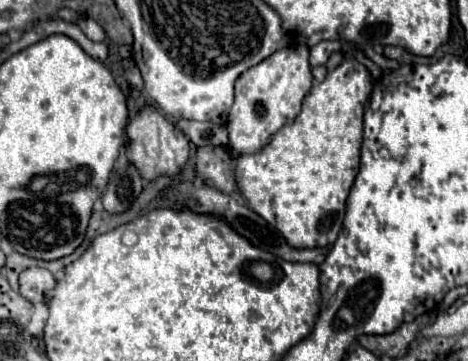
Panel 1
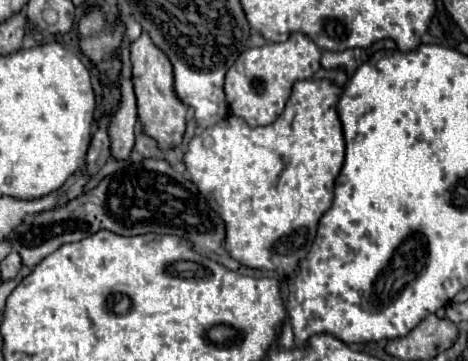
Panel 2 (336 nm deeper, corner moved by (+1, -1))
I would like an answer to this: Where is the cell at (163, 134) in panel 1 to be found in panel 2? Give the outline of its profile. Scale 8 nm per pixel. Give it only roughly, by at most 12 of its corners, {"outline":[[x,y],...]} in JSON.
{"outline":[[143,32],[131,46],[141,128],[181,144],[185,104],[167,56]]}

